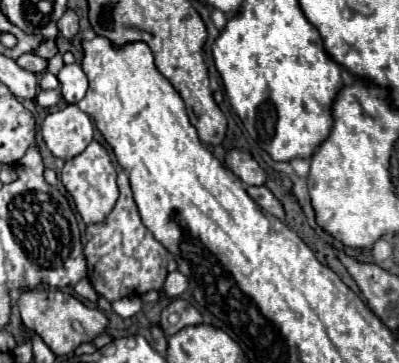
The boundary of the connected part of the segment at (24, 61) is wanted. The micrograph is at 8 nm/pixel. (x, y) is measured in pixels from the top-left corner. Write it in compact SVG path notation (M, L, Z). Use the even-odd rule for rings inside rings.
M25 53L25 55L21 55L21 57L17 59L17 65L19 65L19 67L25 67L27 71L37 73L37 71L45 71L47 61L45 61L45 59L41 59L41 57L37 57L37 55Z

